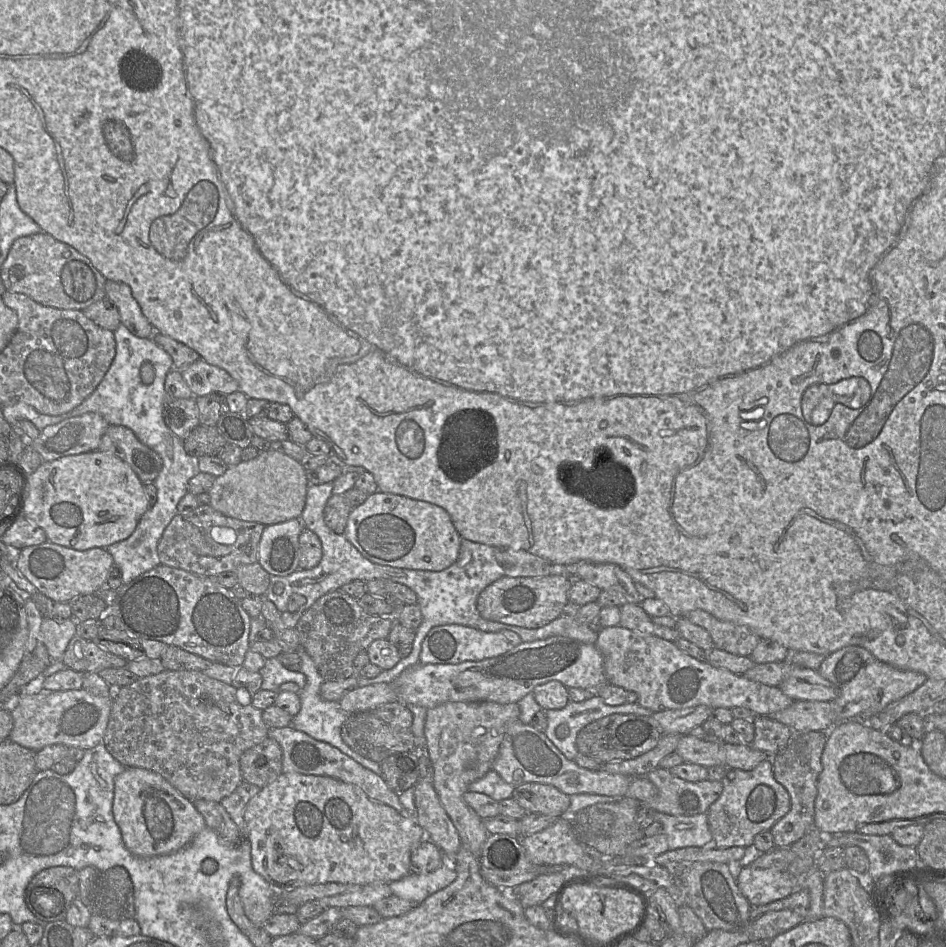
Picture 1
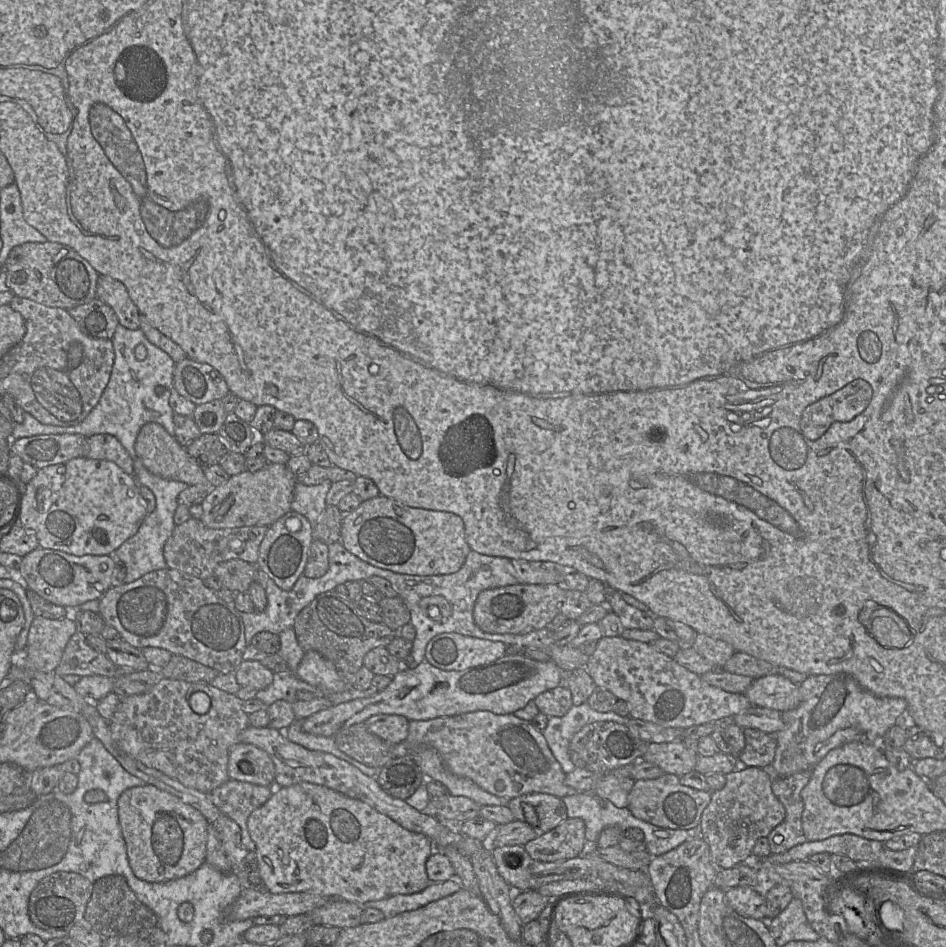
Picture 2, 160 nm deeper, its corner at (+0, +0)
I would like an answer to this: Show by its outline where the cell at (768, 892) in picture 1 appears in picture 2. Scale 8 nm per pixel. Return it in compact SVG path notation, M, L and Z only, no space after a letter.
M738 886L725 891L729 906L744 917L766 920L766 899L753 887Z

